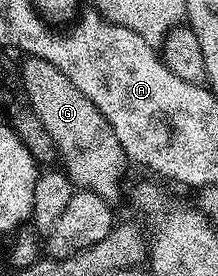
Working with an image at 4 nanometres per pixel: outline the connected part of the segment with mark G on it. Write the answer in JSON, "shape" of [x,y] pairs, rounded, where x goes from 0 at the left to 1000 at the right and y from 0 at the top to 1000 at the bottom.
{"shape":[[[110,203],[83,243],[92,293],[138,355],[138,384],[156,384],[156,413],[174,413],[174,442],[193,442],[229,500],[248,500],[271,591],[294,591],[280,594],[289,623],[353,685],[532,732],[550,710],[550,663],[569,652],[578,569],[505,442],[468,428],[450,384],[431,384],[431,370],[266,254],[266,239],[229,239],[229,225],[170,203]]]}

